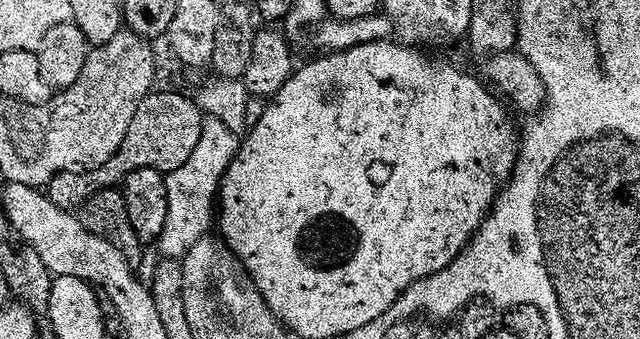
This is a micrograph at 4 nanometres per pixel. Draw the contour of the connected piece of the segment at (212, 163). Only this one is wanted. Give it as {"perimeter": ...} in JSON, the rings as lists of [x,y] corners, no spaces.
{"perimeter":[[[209,117],[202,127],[202,137],[185,165],[165,177],[167,191],[167,223],[159,238],[160,256],[180,259],[200,241],[210,236],[209,228],[215,225],[215,202],[219,197],[225,173],[237,158],[239,137],[215,117]]]}

